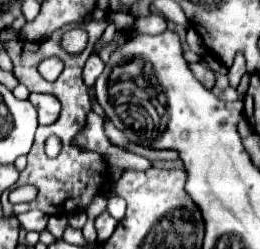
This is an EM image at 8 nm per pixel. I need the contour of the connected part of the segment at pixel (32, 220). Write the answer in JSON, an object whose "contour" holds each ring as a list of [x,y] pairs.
{"contour":[[[30,210],[29,212],[19,214],[17,219],[21,227],[27,232],[41,232],[46,229],[49,216],[39,210]]]}

